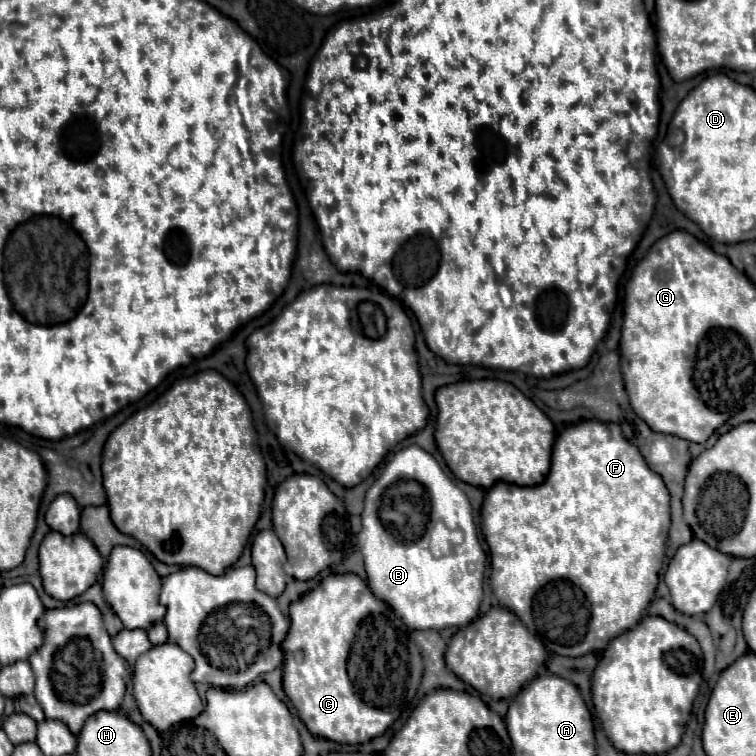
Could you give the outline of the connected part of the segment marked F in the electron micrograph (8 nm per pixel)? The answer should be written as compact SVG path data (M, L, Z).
M585 420L581 424L571 424L571 426L565 426L563 430L559 430L559 436L553 446L551 472L543 484L539 484L535 488L519 488L519 486L507 484L507 482L497 482L491 490L487 490L483 510L481 510L481 520L483 520L485 542L489 546L489 556L491 556L489 582L491 582L493 594L497 596L501 606L515 612L523 620L523 624L527 624L527 628L535 636L541 638L541 642L545 644L545 648L549 652L559 654L559 656L577 658L577 656L585 656L589 652L597 654L597 652L605 650L609 640L613 640L621 632L633 628L641 620L643 612L647 610L647 606L655 594L655 588L657 588L659 570L661 570L663 556L665 556L667 530L671 524L669 492L667 492L661 476L657 476L655 472L649 470L641 452L631 442L627 442L623 438L619 424Z

